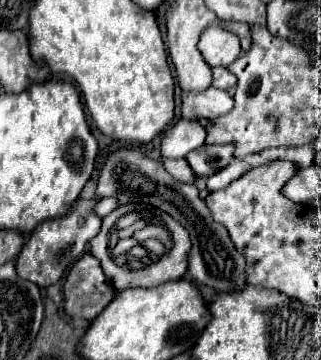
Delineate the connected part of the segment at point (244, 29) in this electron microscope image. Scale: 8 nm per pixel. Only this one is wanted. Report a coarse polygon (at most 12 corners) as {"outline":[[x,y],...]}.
{"outline":[[225,23],[239,35],[243,51],[251,49],[251,29],[247,23]]}

